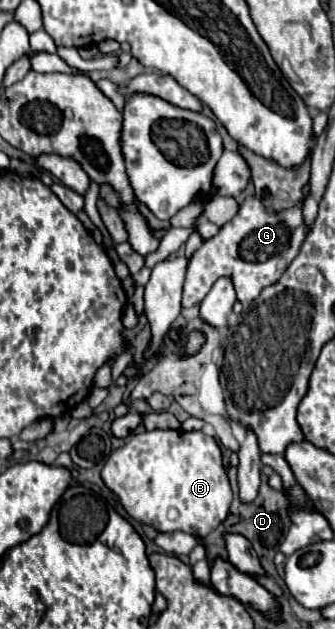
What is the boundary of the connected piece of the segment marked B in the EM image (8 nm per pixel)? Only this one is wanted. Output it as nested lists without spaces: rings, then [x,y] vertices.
[[[155,429],[131,435],[123,447],[109,455],[101,477],[133,519],[155,527],[159,533],[185,531],[207,537],[225,521],[231,505],[221,447],[215,437],[203,431]]]

